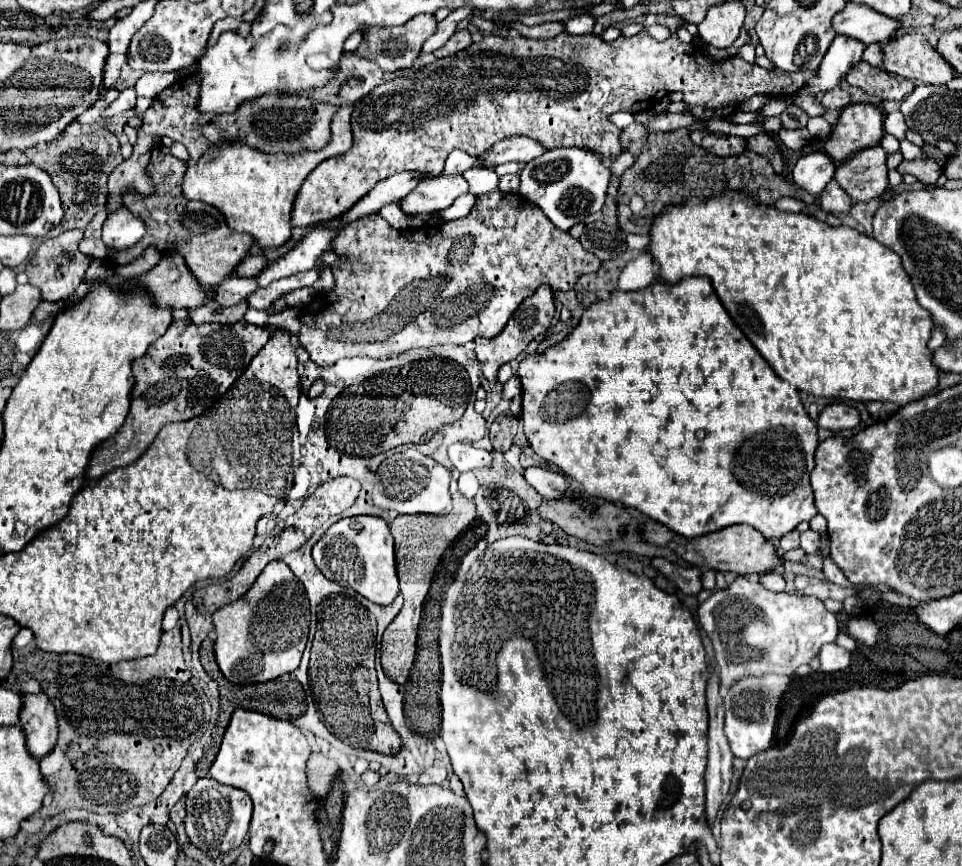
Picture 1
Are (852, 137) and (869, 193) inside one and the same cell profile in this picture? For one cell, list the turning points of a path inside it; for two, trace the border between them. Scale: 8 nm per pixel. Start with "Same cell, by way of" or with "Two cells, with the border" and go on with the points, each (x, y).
Two cells, with the border (837, 165), (849, 160), (860, 150), (880, 145)

